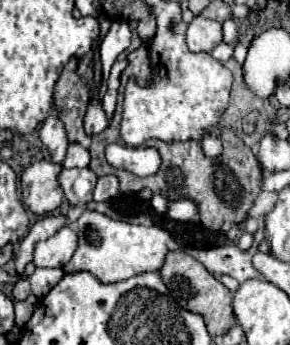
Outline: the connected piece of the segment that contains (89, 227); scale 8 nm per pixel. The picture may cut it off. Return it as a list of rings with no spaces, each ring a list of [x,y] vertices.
[[[85,211],[79,221],[79,247],[73,253],[71,261],[63,267],[65,273],[75,271],[89,271],[95,275],[101,283],[117,283],[125,281],[129,277],[135,277],[139,273],[147,271],[159,271],[165,263],[165,255],[169,253],[169,239],[171,235],[157,227],[145,227],[145,225],[131,225],[125,221],[115,221],[111,217],[105,217],[97,211]]]

